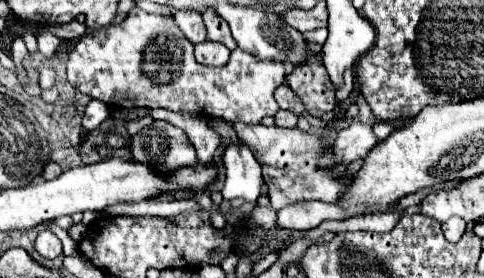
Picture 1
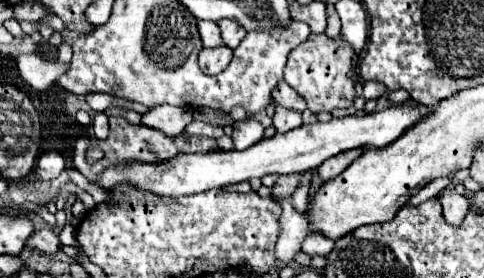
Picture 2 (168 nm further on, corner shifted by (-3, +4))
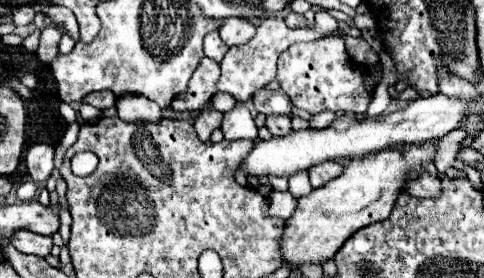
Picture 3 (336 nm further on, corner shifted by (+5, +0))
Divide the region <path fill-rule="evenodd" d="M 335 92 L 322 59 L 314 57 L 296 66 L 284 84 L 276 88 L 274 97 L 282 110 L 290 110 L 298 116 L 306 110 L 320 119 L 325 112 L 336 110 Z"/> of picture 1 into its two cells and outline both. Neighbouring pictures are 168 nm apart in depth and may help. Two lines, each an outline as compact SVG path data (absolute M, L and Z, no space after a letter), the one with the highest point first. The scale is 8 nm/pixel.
M310 58L305 64L296 66L293 72L286 76L285 82L301 99L305 110L311 116L320 119L325 112L336 110L336 88L327 75L322 59Z
M286 82L276 88L274 97L279 108L282 110L290 110L298 116L305 111L303 102L297 97L297 94L291 90L290 86L288 86Z

